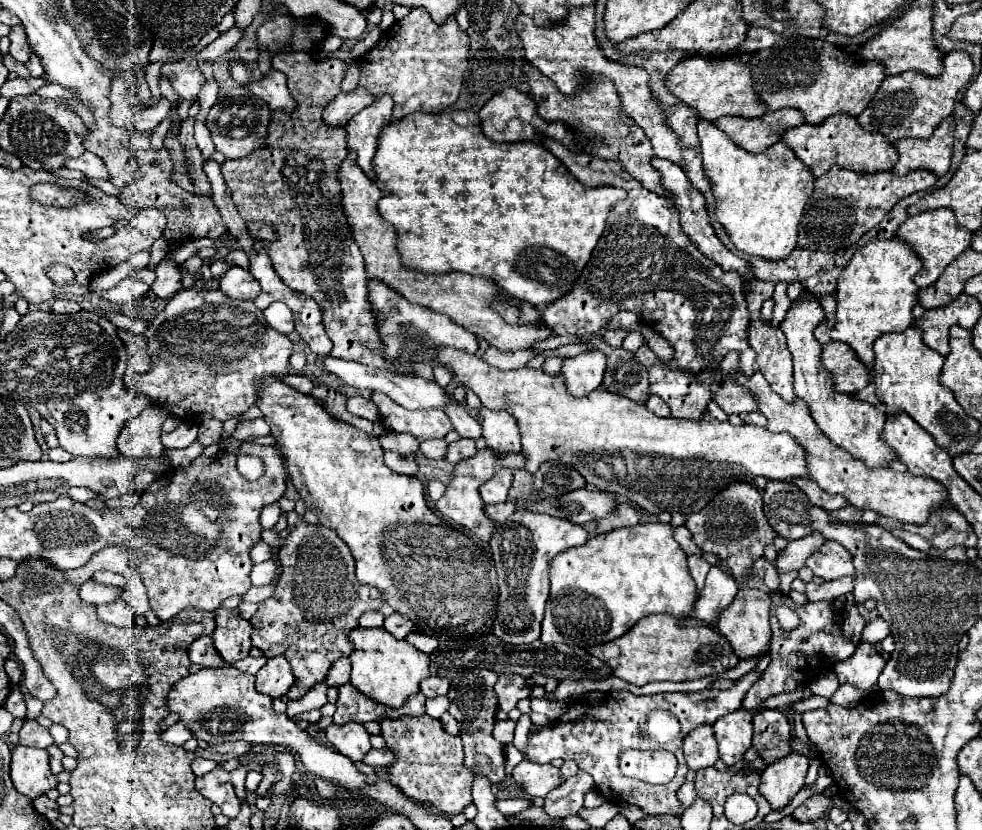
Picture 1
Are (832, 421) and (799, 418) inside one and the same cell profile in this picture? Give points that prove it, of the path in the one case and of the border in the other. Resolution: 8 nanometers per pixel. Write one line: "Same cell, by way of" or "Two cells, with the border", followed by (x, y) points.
Two cells, with the border (799, 400), (803, 400), (805, 404), (809, 405), (809, 412), (811, 412), (816, 425), (832, 441)

